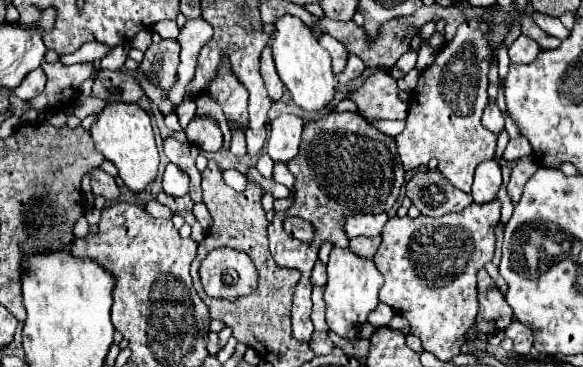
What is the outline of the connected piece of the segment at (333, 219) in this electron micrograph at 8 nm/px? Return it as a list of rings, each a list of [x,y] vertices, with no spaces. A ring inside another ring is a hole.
[[[331,113],[325,119],[307,121],[303,125],[301,147],[295,159],[287,161],[287,169],[295,175],[295,193],[291,195],[293,205],[275,215],[275,221],[269,225],[269,249],[277,265],[295,267],[301,271],[299,285],[293,293],[293,337],[299,341],[309,341],[313,335],[311,323],[311,269],[317,261],[319,247],[325,241],[331,241],[335,247],[349,247],[345,235],[345,219],[355,213],[383,213],[393,207],[403,185],[405,169],[397,155],[395,139],[377,131],[357,113]],[[285,217],[303,217],[309,219],[315,227],[313,245],[299,243],[301,251],[293,259],[293,239],[283,231]]]

